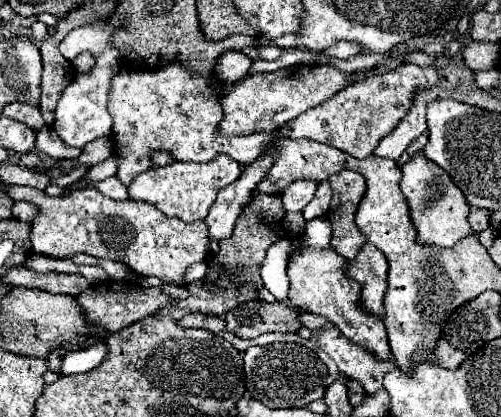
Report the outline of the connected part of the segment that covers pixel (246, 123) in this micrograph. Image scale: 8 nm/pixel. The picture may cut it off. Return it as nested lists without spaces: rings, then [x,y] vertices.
[[[290,66],[282,68],[276,72],[266,72],[266,74],[256,74],[252,78],[242,80],[230,94],[220,98],[224,118],[220,122],[218,134],[220,136],[248,136],[252,132],[274,132],[282,124],[298,118],[298,114],[306,112],[308,108],[314,108],[322,104],[324,100],[332,98],[336,92],[340,92],[344,86],[368,76],[376,74],[378,68],[372,68],[370,72],[360,72],[360,74],[344,74],[332,66],[316,66],[302,70],[300,66]]]

